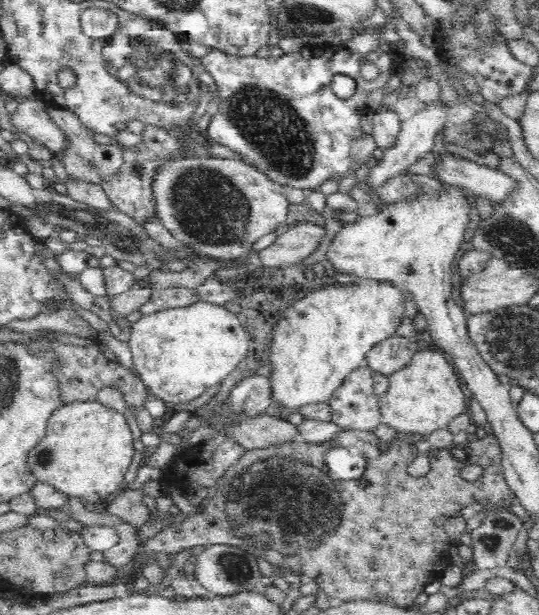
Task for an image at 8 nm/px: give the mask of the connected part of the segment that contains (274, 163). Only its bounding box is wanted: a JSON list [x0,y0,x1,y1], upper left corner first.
[201,44,405,189]

